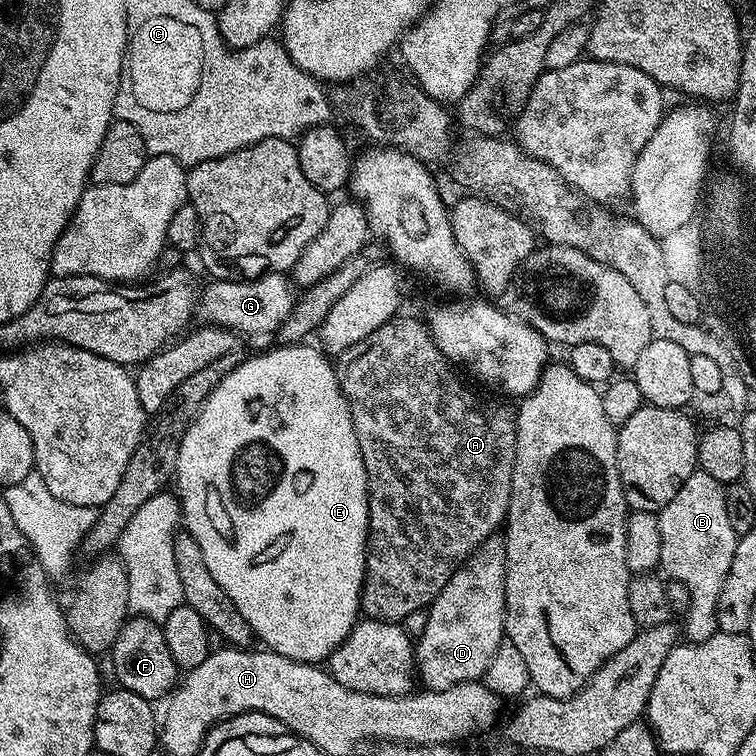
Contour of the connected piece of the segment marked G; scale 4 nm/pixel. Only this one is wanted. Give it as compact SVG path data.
M266 272L263 276L232 279L236 280L216 280L205 288L203 285L196 301L195 315L201 316L204 324L216 324L219 328L228 328L237 334L275 333L292 312L294 292L292 296L293 285L289 277L278 272Z

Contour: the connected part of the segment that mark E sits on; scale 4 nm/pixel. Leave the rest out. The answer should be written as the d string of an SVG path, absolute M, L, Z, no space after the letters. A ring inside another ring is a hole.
M307 343L275 347L261 356L249 355L237 368L230 370L222 382L218 382L182 438L174 484L180 487L178 497L183 527L196 539L198 546L202 546L202 554L206 557L210 574L214 574L214 582L218 582L218 586L230 594L230 602L238 606L242 618L246 618L251 626L255 639L261 640L265 649L286 658L303 664L319 665L327 661L351 633L362 612L360 591L364 589L364 566L368 562L368 475L362 462L352 415L329 357L315 347L308 348Z

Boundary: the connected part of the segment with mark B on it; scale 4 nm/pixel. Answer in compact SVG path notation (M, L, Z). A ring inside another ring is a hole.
M694 471L686 482L682 482L682 490L659 509L656 518L658 534L662 534L659 567L664 568L665 577L690 586L691 611L704 612L704 636L712 636L718 630L716 603L722 582L730 570L730 562L734 562L738 539L726 512L725 489L725 485L710 478L710 474Z

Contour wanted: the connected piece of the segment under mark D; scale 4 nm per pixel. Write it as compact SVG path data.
M497 534L486 538L475 552L456 569L446 586L427 609L425 632L415 641L415 675L425 689L441 692L462 682L480 680L486 674L494 654L505 643L504 615L506 614L506 546L504 536Z

